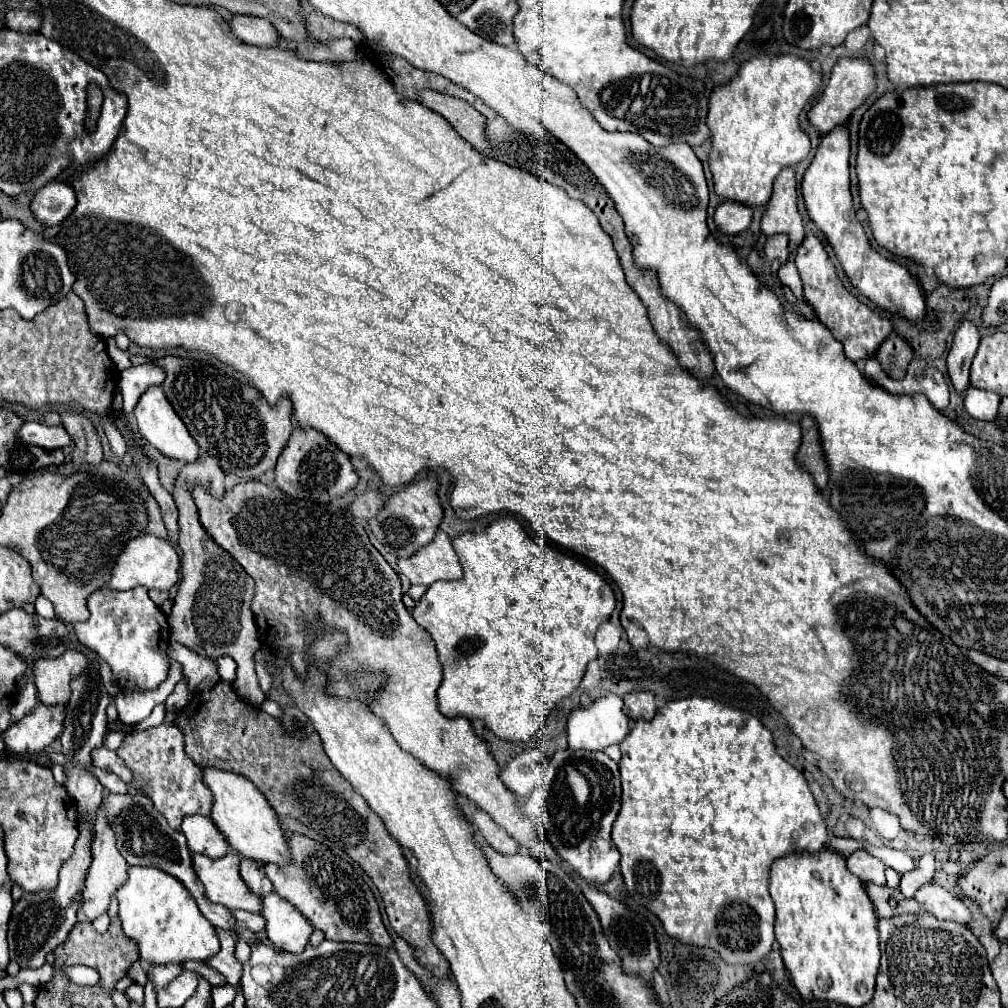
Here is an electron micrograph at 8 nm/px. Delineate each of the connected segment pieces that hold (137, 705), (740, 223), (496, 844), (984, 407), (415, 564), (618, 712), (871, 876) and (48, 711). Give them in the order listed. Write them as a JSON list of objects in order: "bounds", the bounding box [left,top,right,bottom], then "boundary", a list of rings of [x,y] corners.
[{"bounds":[114,661,182,725],"boundary":[[[170,661],[168,669],[168,679],[156,689],[148,693],[136,693],[136,691],[120,691],[114,699],[114,705],[118,709],[120,721],[126,725],[136,725],[144,721],[150,713],[152,707],[158,703],[164,703],[168,693],[174,689],[174,685],[182,679],[182,667],[176,661]]]},{"bounds":[714,201,752,235],"boundary":[[[724,201],[718,205],[714,213],[714,221],[724,233],[730,233],[730,235],[740,233],[752,221],[752,207],[746,207],[744,203],[738,205],[734,201]]]},{"bounds":[472,809,518,855],"boundary":[[[476,809],[476,811],[472,813],[472,821],[474,821],[474,825],[478,827],[478,831],[482,833],[482,837],[488,841],[488,845],[494,847],[496,851],[500,851],[500,853],[504,853],[504,855],[514,855],[514,853],[518,851],[518,843],[516,843],[502,827],[498,827],[498,825],[490,819],[488,813]]]},{"bounds":[964,387,1002,423],"boundary":[[[968,387],[966,397],[964,397],[964,409],[974,419],[994,423],[1000,417],[1000,401],[1002,401],[1002,397],[998,397],[996,393]]]},{"bounds":[398,531,462,585],"boundary":[[[438,531],[432,543],[422,547],[418,553],[398,559],[400,573],[414,585],[432,585],[438,579],[458,579],[462,577],[462,567],[458,555],[452,547],[452,539]]]},{"bounds":[566,695,628,751],"boundary":[[[602,695],[594,699],[586,707],[576,707],[568,715],[566,721],[568,731],[568,747],[570,749],[586,749],[586,751],[604,751],[612,743],[622,743],[628,735],[628,717],[622,711],[622,699],[618,695]]]},{"bounds":[846,851,886,885],"boundary":[[[866,851],[852,853],[846,859],[846,865],[848,865],[850,873],[854,873],[860,881],[876,883],[876,885],[886,885],[886,875],[884,875],[886,865],[880,859],[868,855]]]},{"bounds":[4,703,64,757],"boundary":[[[38,703],[30,715],[24,715],[20,721],[12,723],[4,733],[6,751],[16,757],[24,753],[38,753],[48,747],[62,731],[64,705],[46,707]]]}]

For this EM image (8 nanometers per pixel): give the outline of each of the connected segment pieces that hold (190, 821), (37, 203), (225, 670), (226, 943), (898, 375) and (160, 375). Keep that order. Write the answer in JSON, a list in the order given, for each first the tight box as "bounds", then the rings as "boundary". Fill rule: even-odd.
[{"bounds":[182,815,230,859],"boundary":[[[190,815],[182,821],[182,833],[188,839],[188,847],[192,853],[200,853],[212,859],[224,857],[230,849],[226,839],[222,839],[222,833],[218,827],[214,827],[214,821],[202,815]]]},{"bounds":[30,181,76,227],"boundary":[[[52,181],[34,195],[30,207],[38,221],[52,227],[64,221],[72,213],[74,205],[76,205],[74,189],[68,183]]]},{"bounds":[216,655,236,683],"boundary":[[[224,655],[220,661],[216,661],[218,663],[218,671],[220,671],[220,677],[222,677],[222,681],[228,681],[228,683],[232,683],[234,679],[236,679],[236,663],[234,663],[234,659],[230,659],[228,655]]]},{"bounds":[210,929,242,985],"boundary":[[[224,929],[224,931],[218,931],[218,939],[220,939],[222,947],[220,947],[218,955],[214,955],[214,959],[210,959],[210,965],[214,969],[218,969],[230,985],[236,985],[240,981],[240,975],[242,975],[242,963],[234,955],[236,937],[232,931]]]},{"bounds":[876,333,914,379],"boundary":[[[894,333],[880,345],[880,349],[876,351],[876,357],[880,359],[884,371],[892,379],[902,379],[902,375],[906,375],[906,367],[914,357],[914,351],[904,337]]]},{"bounds":[120,361,164,415],"boundary":[[[148,361],[138,367],[124,369],[120,373],[120,387],[122,387],[122,397],[124,397],[124,413],[130,415],[140,399],[140,395],[150,387],[150,385],[162,385],[164,381],[164,371],[156,363]]]}]

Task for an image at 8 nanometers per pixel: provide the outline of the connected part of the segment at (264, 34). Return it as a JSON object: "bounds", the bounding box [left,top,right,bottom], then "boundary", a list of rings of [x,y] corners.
{"bounds":[228,13,278,47],"boundary":[[[234,13],[230,17],[228,25],[230,25],[230,31],[238,39],[242,39],[250,45],[260,45],[260,47],[274,47],[276,45],[274,39],[278,39],[278,31],[274,29],[274,25],[268,19]]]}

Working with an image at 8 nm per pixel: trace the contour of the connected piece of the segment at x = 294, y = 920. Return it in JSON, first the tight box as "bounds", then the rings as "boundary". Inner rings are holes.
{"bounds":[262,891,314,953],"boundary":[[[270,891],[264,897],[262,917],[266,919],[266,935],[278,949],[292,953],[306,949],[314,927],[292,903]]]}

